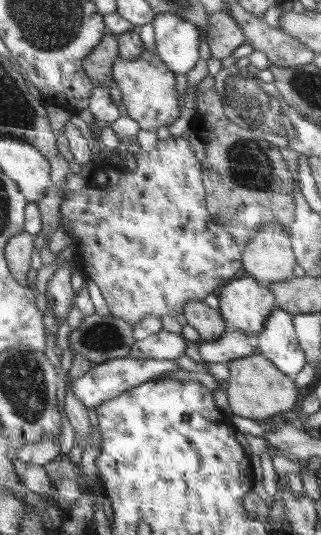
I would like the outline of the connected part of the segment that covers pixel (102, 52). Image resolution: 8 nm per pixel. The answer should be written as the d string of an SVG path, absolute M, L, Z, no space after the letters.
M108 32L83 59L82 68L94 87L109 88L113 84L112 67L118 56L117 36Z

